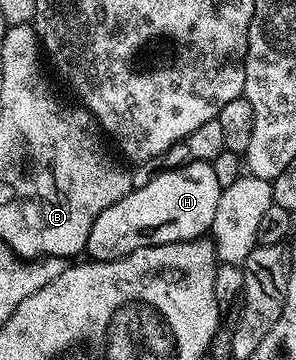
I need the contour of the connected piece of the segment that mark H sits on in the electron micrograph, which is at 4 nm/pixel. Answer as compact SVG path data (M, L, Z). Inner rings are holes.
M193 160L182 168L163 172L149 186L132 188L121 202L113 202L113 206L97 214L97 222L89 230L86 255L91 260L120 260L130 252L149 246L206 237L211 231L213 214L217 214L220 191L210 162Z

